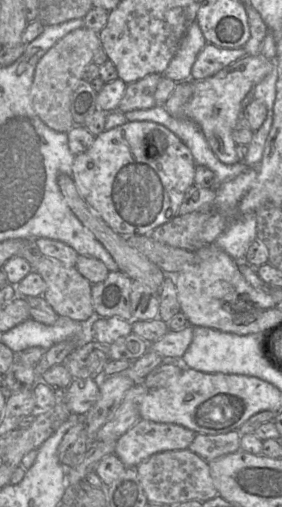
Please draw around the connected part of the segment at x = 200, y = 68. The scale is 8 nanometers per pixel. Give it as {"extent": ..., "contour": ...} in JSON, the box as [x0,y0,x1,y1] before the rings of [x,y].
{"extent":[190,43,245,81],"contour":[[[207,43],[193,64],[190,79],[199,81],[213,76],[245,55],[244,47],[225,49]]]}

